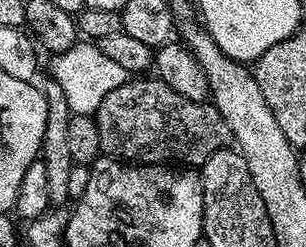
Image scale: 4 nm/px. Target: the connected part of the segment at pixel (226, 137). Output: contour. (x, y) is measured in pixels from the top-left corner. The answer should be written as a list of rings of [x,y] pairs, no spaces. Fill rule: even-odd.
[[[135,76],[113,88],[101,100],[93,117],[97,132],[101,132],[102,153],[132,164],[199,168],[209,156],[228,149],[233,142],[229,124],[216,106],[210,101],[189,100],[181,92],[173,92],[157,76]]]

